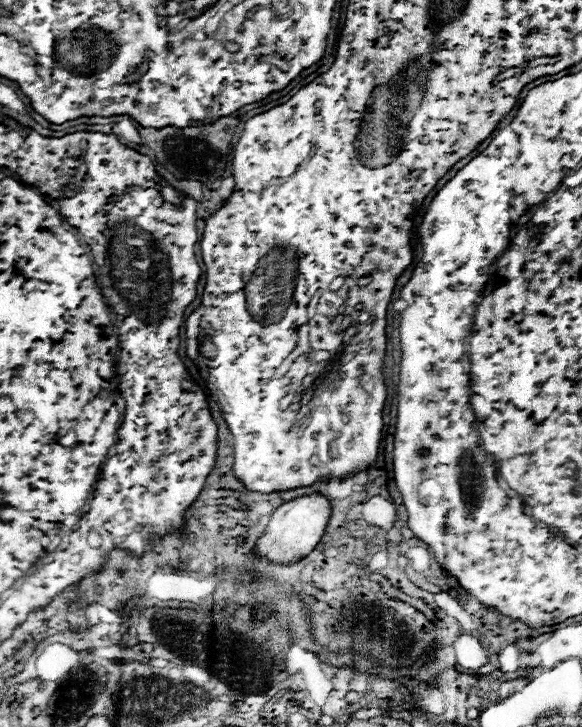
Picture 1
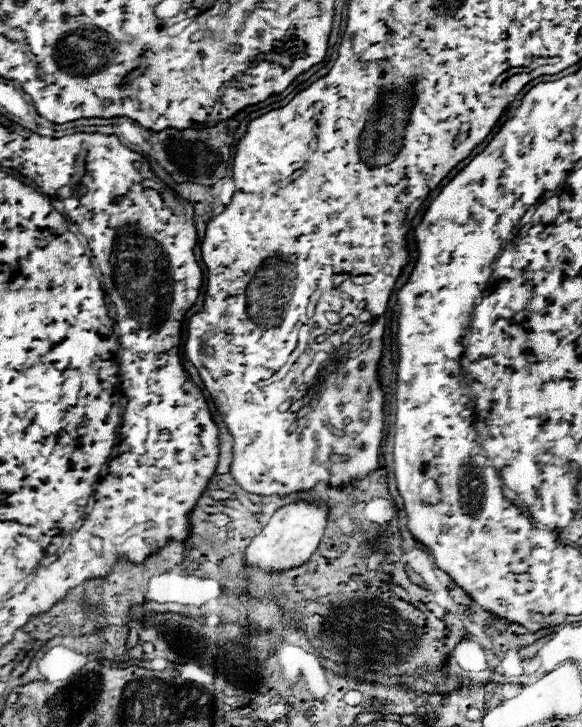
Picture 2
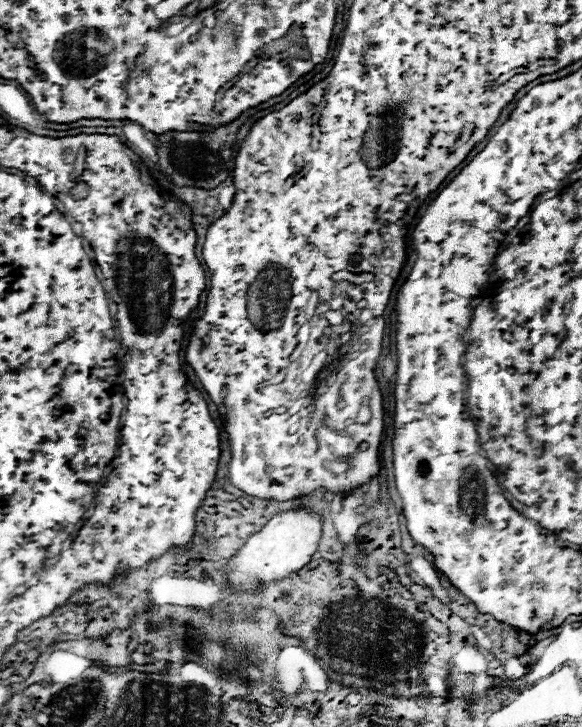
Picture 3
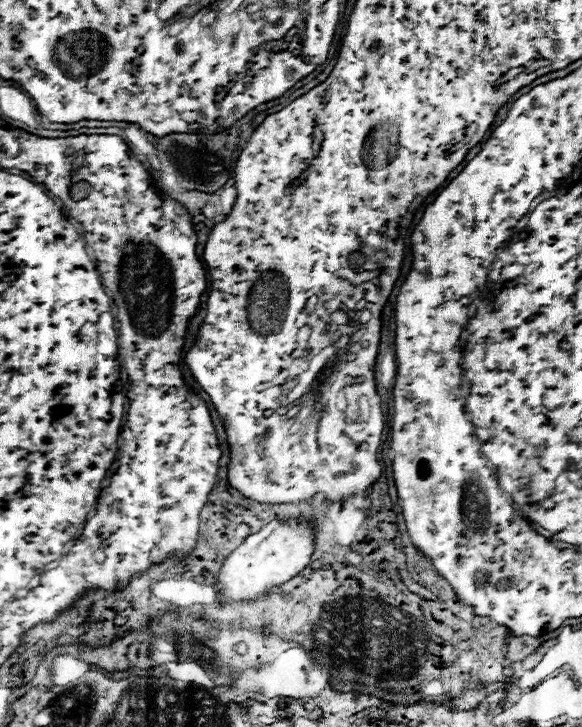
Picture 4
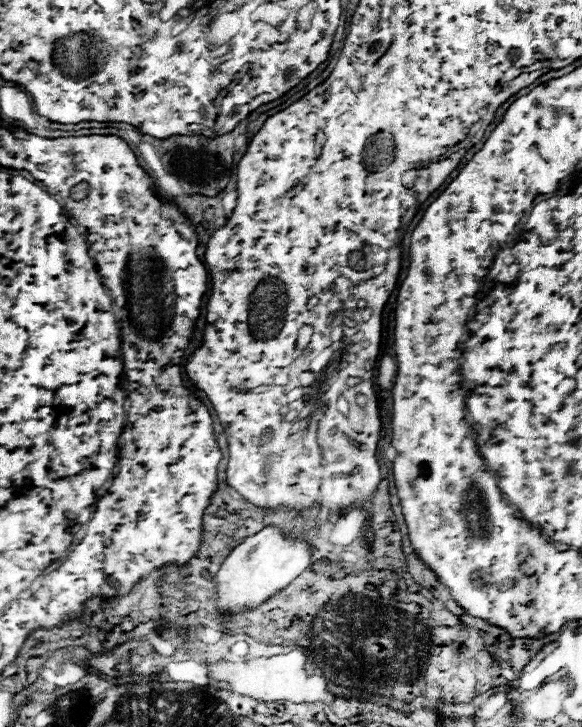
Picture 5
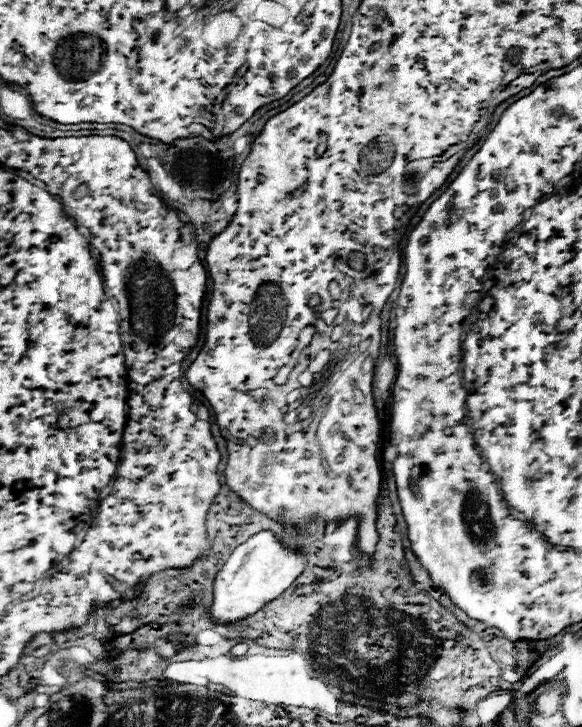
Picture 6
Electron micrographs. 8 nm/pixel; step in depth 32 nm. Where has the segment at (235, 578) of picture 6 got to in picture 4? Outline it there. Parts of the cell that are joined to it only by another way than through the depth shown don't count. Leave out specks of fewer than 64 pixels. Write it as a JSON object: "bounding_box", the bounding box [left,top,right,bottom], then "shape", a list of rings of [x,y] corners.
{"bounding_box":[218,522,314,602],"shape":[[[270,522],[254,536],[248,536],[224,562],[218,584],[222,590],[222,602],[244,602],[244,600],[260,600],[272,588],[282,586],[290,578],[298,576],[308,564],[314,552],[314,534],[306,524],[282,524]]]}

